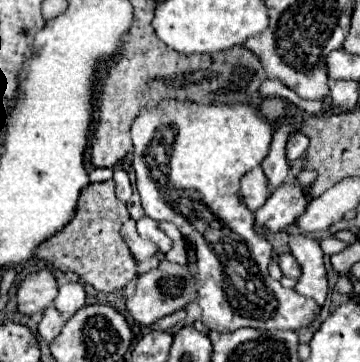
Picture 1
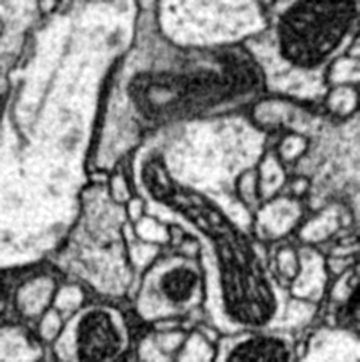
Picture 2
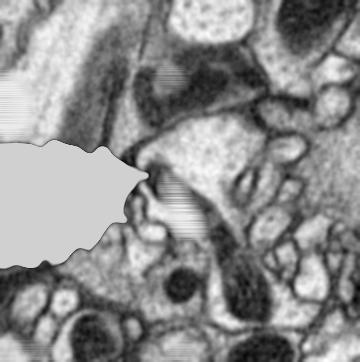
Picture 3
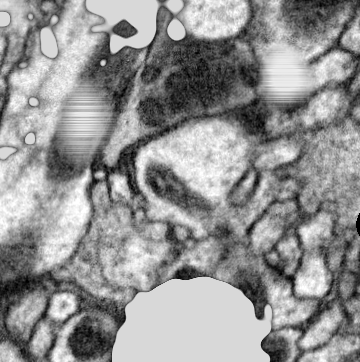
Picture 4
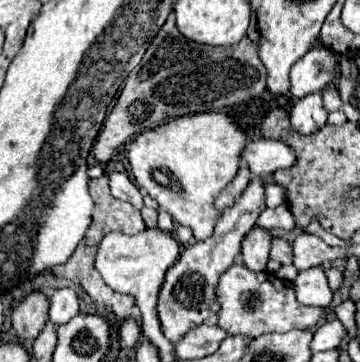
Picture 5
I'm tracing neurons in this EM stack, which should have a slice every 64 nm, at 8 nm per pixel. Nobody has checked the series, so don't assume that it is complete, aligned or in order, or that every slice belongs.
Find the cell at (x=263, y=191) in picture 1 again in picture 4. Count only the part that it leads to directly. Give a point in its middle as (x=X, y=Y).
(x=245, y=189)

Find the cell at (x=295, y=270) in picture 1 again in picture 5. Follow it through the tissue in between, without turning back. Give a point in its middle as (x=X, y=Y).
(x=282, y=251)

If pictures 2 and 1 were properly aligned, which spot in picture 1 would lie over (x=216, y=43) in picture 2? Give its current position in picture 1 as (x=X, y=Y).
(x=220, y=45)

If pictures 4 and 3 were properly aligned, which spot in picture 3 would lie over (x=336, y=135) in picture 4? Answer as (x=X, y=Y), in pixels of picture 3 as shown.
(x=338, y=136)

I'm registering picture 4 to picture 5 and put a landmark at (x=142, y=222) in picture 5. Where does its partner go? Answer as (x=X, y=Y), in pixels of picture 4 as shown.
(x=135, y=224)

